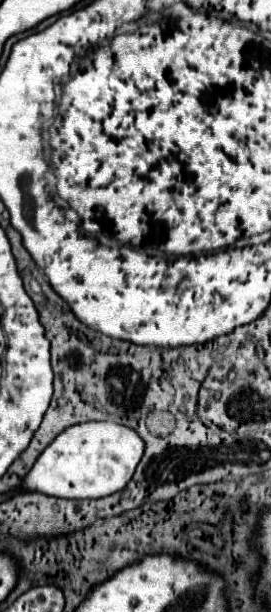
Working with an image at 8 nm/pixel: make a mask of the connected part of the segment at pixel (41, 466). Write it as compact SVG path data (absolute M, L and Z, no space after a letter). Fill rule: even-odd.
M113 422L77 424L51 442L37 458L31 474L23 480L23 490L43 492L57 498L101 498L125 488L143 456L143 440L127 426Z

